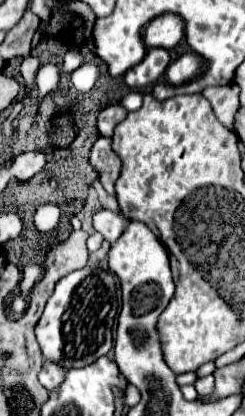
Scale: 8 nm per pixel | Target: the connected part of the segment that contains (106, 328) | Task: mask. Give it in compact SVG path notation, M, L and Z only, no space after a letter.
M84 266L64 276L48 300L40 322L36 324L36 338L42 354L68 368L84 368L96 358L108 354L114 346L112 324L118 310L116 276L98 266Z

